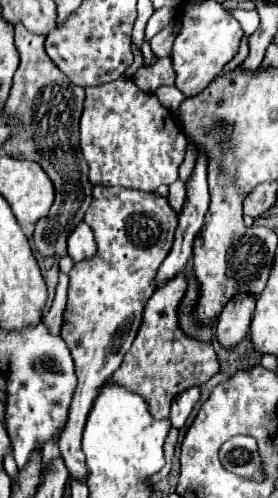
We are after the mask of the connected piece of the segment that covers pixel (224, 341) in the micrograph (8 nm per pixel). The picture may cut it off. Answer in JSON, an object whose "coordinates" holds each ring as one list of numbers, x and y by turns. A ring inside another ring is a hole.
{"coordinates":[[237,294,227,302,215,326,217,342,223,348,235,348,249,334,249,322,253,318,253,310,255,310,255,298,249,294]]}

